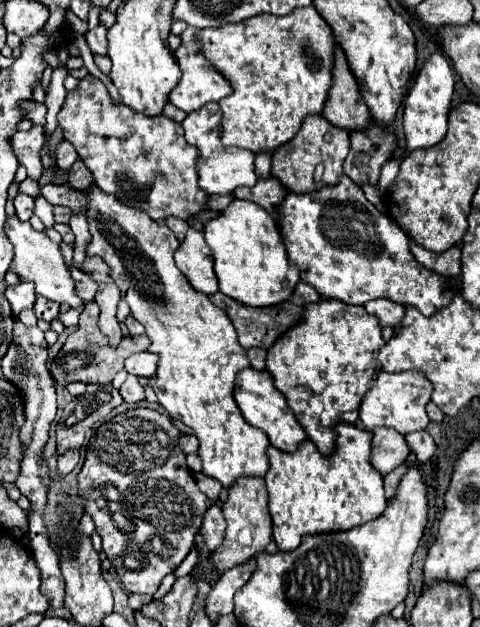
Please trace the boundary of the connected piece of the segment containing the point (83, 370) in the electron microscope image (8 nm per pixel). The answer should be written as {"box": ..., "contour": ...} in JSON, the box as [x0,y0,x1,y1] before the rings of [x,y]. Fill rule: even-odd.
{"box":[50,302,150,386],"contour":[[[88,302],[84,312],[80,314],[78,330],[66,338],[62,350],[52,360],[50,370],[58,386],[68,386],[70,382],[112,382],[112,378],[124,368],[124,360],[130,354],[142,352],[150,346],[146,334],[140,334],[140,336],[128,334],[122,338],[120,346],[108,346],[108,338],[104,338],[104,334],[100,334],[100,328],[98,328],[98,314],[100,314],[98,304]]]}

